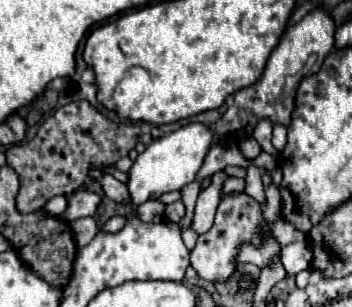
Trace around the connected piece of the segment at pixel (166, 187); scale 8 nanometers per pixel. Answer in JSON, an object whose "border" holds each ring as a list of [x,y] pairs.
{"border":[[[189,123],[189,125],[169,133],[167,137],[161,137],[161,139],[155,139],[153,143],[149,143],[147,149],[143,153],[139,153],[131,171],[127,173],[129,175],[127,191],[129,191],[131,203],[141,205],[149,199],[153,199],[153,201],[159,199],[163,193],[183,189],[187,183],[191,183],[195,179],[209,147],[211,147],[211,131],[201,123]]]}

